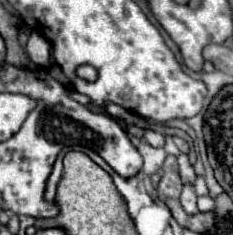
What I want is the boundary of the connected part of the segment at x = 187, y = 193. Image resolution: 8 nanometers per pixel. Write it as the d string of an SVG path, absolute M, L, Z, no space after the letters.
M186 182L184 188L182 188L182 196L180 196L180 204L182 208L188 212L188 214L196 214L198 208L196 208L196 190L194 190L194 184L192 182Z

